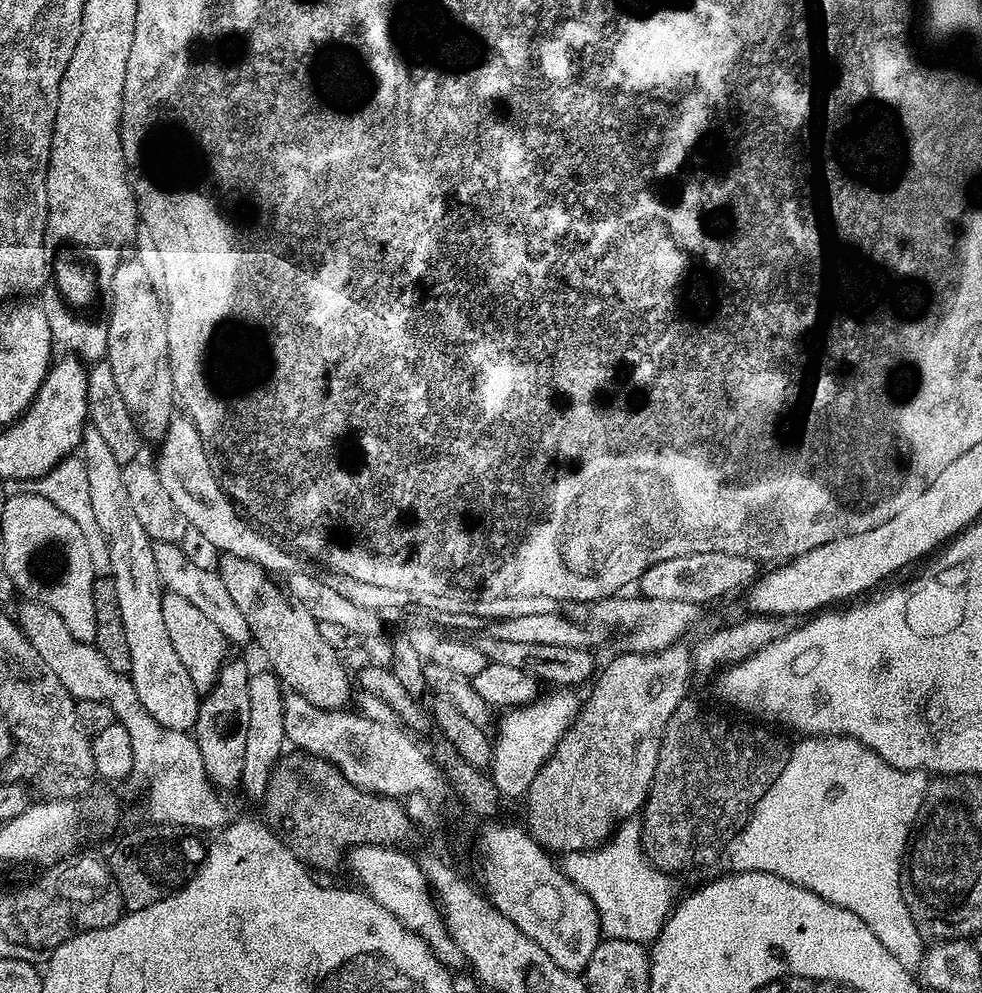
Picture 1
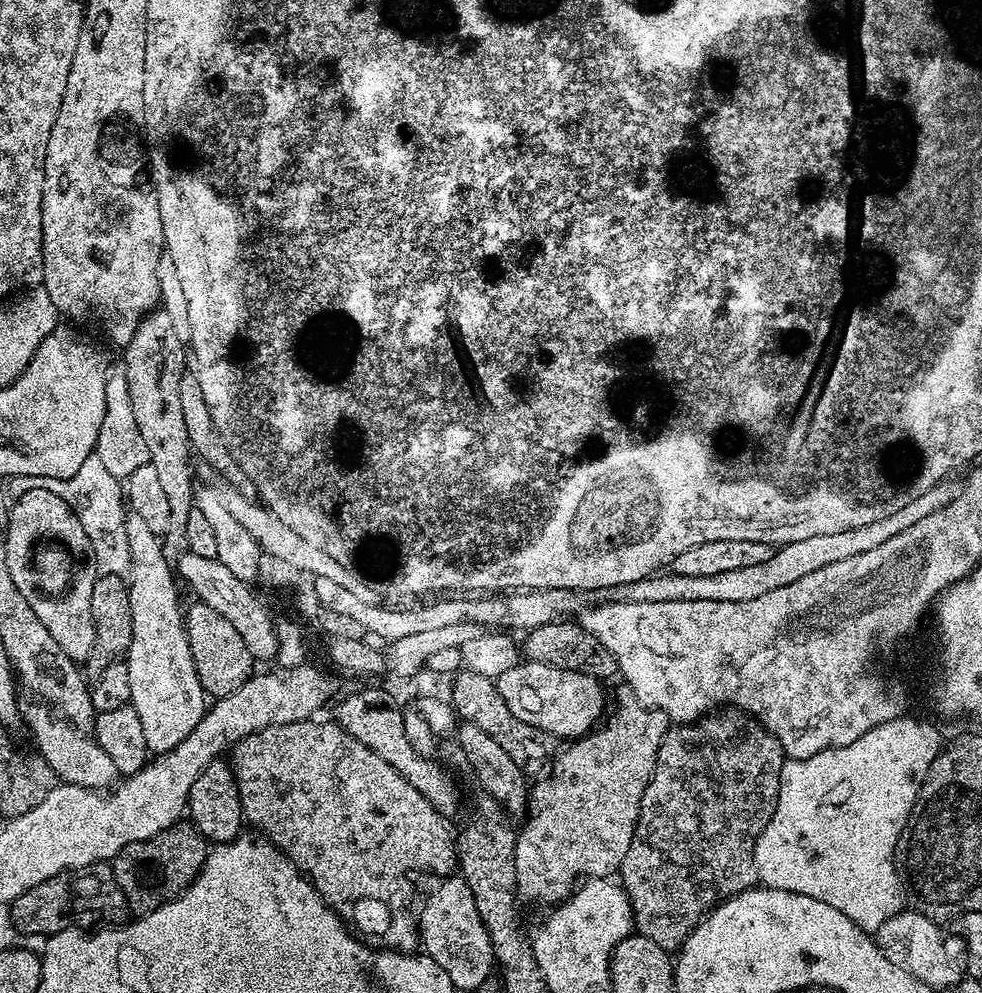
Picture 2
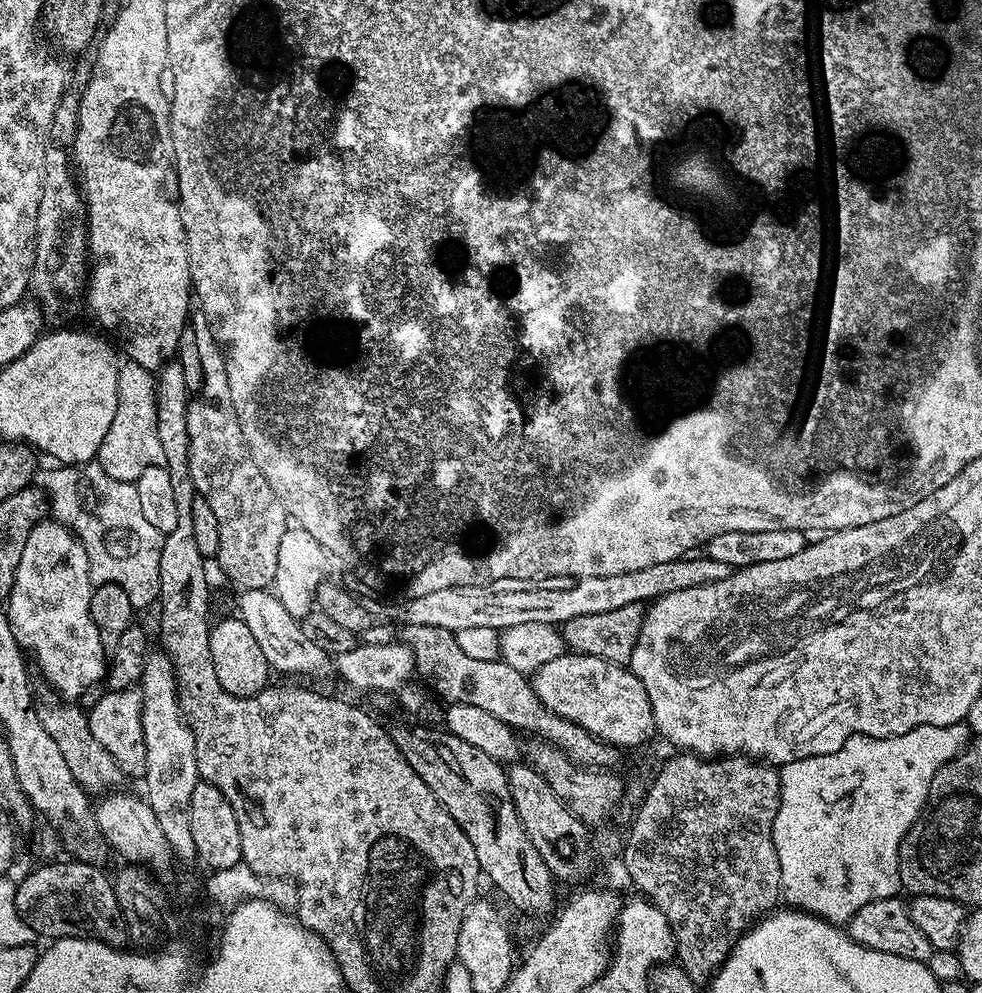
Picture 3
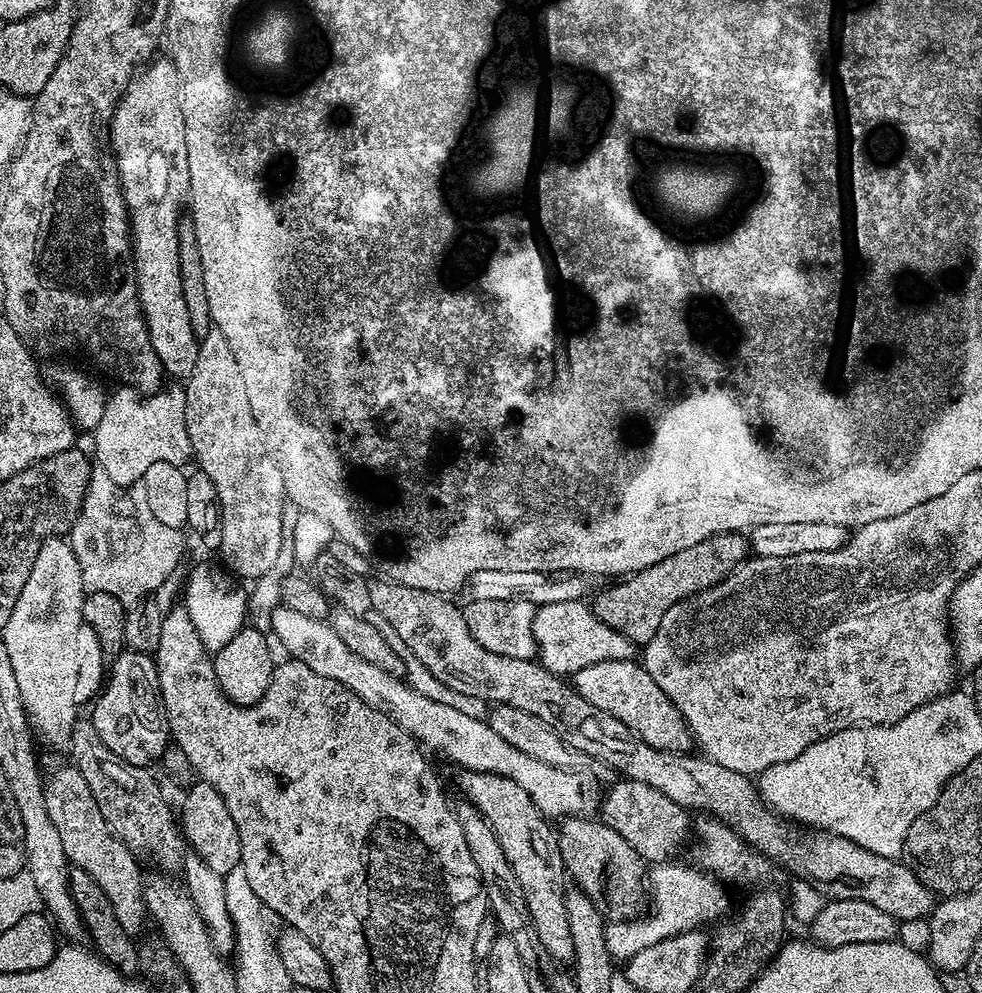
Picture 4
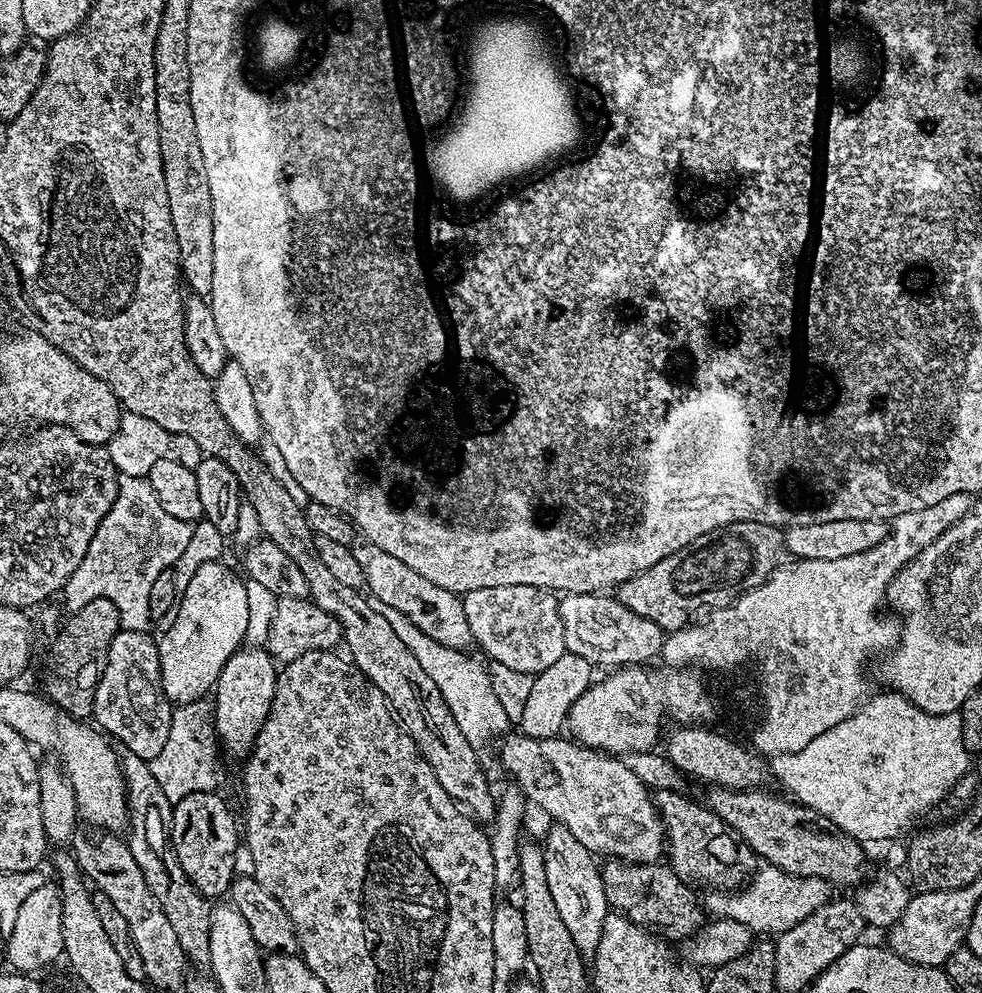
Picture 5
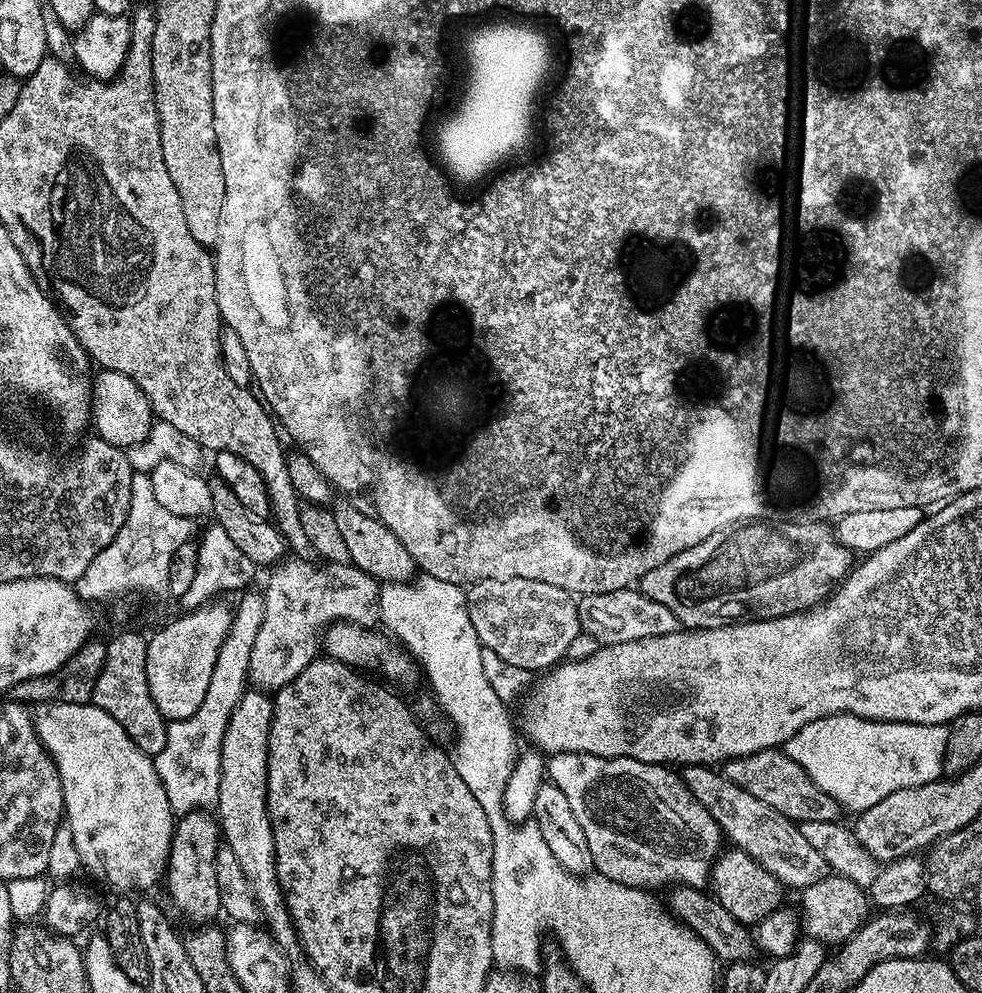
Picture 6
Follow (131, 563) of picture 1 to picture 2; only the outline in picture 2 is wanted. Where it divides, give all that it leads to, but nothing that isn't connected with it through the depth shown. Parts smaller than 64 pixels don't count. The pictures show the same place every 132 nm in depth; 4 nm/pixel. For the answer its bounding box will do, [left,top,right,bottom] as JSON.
[126,515,206,754]

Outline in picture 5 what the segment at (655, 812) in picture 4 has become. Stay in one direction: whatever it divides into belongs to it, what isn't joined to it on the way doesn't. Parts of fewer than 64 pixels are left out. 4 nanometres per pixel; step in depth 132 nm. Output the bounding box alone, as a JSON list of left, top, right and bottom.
[654,789,758,890]

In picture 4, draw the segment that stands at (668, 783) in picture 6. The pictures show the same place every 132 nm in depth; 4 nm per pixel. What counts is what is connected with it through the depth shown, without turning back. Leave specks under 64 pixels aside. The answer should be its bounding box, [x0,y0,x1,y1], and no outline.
[270,606,602,818]

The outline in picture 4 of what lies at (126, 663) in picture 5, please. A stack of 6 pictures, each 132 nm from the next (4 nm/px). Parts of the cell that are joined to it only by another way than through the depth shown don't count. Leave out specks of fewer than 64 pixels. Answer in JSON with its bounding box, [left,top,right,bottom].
[90,650,170,768]

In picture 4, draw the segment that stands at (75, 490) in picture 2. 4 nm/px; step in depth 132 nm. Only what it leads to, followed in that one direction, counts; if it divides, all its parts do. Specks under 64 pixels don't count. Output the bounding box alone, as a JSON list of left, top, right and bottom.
[70,470,184,606]

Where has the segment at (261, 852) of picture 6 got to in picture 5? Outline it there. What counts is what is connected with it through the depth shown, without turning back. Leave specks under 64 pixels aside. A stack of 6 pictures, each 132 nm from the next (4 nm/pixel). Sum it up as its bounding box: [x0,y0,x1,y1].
[211,646,277,757]

